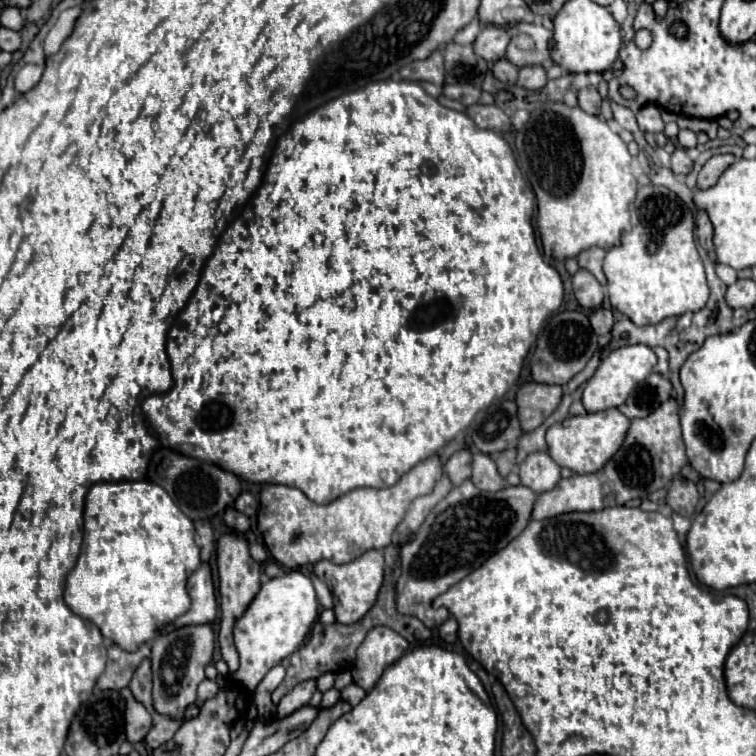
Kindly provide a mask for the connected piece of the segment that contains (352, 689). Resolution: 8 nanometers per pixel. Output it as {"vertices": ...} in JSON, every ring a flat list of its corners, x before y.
{"vertices":[[349,684,349,686,341,692,341,698,347,700,351,706,357,706,357,704,365,698,365,694,367,694,367,692,365,692,363,688,359,688,357,684]]}

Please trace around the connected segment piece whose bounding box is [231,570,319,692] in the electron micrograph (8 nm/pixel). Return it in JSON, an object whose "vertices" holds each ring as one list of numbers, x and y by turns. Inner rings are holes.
{"vertices":[[293,570,265,582,247,612,235,624,235,648,239,652,241,666,235,674,231,674,231,680,241,684,247,692,253,692,273,666,287,660,305,642,317,622,317,616,319,602,307,574]]}

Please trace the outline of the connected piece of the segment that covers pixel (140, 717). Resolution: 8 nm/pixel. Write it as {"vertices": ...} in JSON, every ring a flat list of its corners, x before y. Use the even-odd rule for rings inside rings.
{"vertices":[[127,688,121,690,121,696,125,696,127,700,127,710,125,710,125,732,127,732,127,740,131,744,143,742,147,732,151,730,151,716,149,712,131,696,131,692]]}

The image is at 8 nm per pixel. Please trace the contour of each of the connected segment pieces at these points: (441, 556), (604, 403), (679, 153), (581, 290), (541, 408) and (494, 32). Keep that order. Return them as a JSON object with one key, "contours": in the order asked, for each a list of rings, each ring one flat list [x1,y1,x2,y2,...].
{"contours":[[[465,480,461,486,455,486,425,518,421,528,411,540,401,544,401,576,397,580,397,610,407,616,419,618,427,628,437,628,449,618,449,610,433,608,433,600,447,592,455,582,463,580,475,568,479,568,489,556,503,550,515,536,523,532,531,518,531,508,537,494,527,486,507,486,499,492,485,492,473,486,471,480]],[[643,344,623,346,623,348,609,352,609,356,605,356,601,360,597,372,593,374,593,378,587,382,587,386,583,390,585,410,587,412,603,412,603,410,621,406,627,400,627,396,631,394,631,390,653,372,655,364,657,364,655,352,649,346,643,346]],[[677,148,671,156,671,170,675,174,689,174,693,168,693,160,687,156,685,148]],[[579,270,573,276,573,294,585,310,593,310,603,304,605,288,595,280,595,276,591,272]],[[527,382,517,390,517,412,519,422,525,432,535,430,543,424,547,416,555,412,563,396,561,386,551,384,539,384,539,382]],[[485,26,473,42,475,54,487,62,497,62,505,56,505,48,511,42,511,34,501,26]]]}

